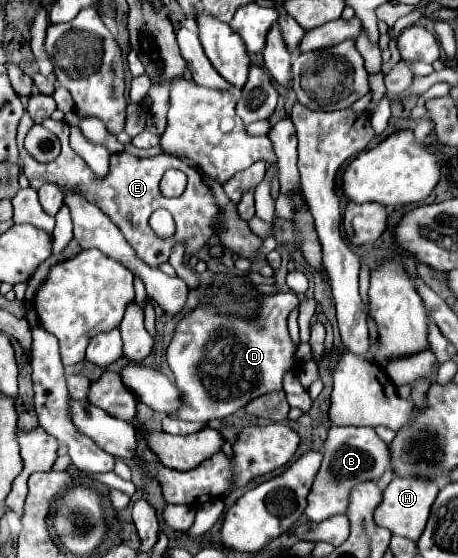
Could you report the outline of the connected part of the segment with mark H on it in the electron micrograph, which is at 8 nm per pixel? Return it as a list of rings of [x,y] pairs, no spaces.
[[[404,476],[404,478],[394,478],[388,488],[384,490],[384,500],[382,504],[376,508],[376,524],[388,528],[394,536],[404,536],[410,540],[418,540],[420,534],[424,532],[428,514],[430,514],[430,506],[438,496],[438,482],[432,480],[420,480],[416,476]]]

